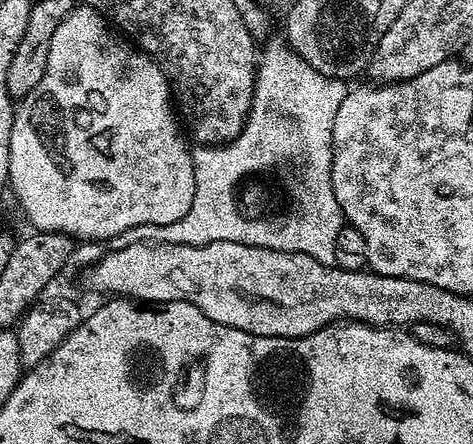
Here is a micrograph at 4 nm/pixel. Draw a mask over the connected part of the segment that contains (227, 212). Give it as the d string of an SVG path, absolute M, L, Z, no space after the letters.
M273 44L259 56L257 66L257 78L253 81L253 101L249 107L249 116L245 119L246 132L241 140L238 140L231 148L218 149L216 152L200 151L193 148L197 154L197 204L193 204L193 212L181 220L180 224L144 224L138 228L132 228L129 232L117 232L111 244L113 248L121 248L125 244L138 242L152 242L155 244L210 244L211 242L243 242L247 246L259 246L267 250L279 250L280 252L294 252L295 254L307 254L324 264L335 265L335 238L343 226L343 217L339 202L335 202L335 190L331 186L331 166L333 165L333 127L335 126L335 114L339 111L339 102L343 102L347 91L346 81L340 80L337 84L321 84L319 70L312 68L307 61L298 56L292 48Z

